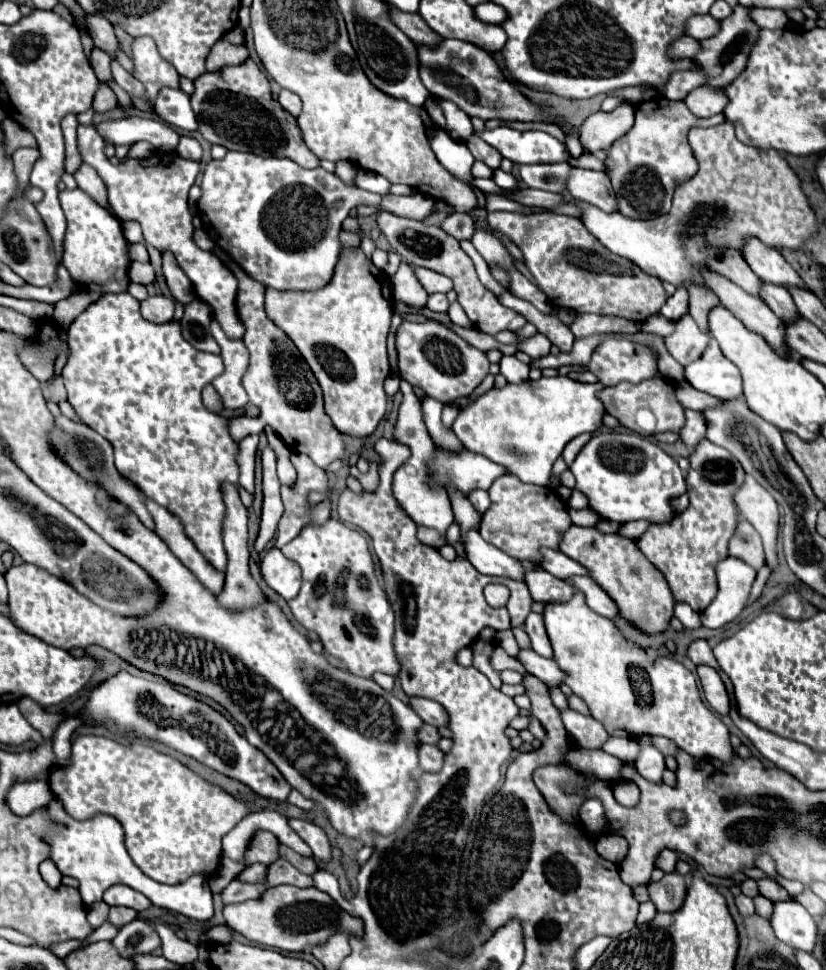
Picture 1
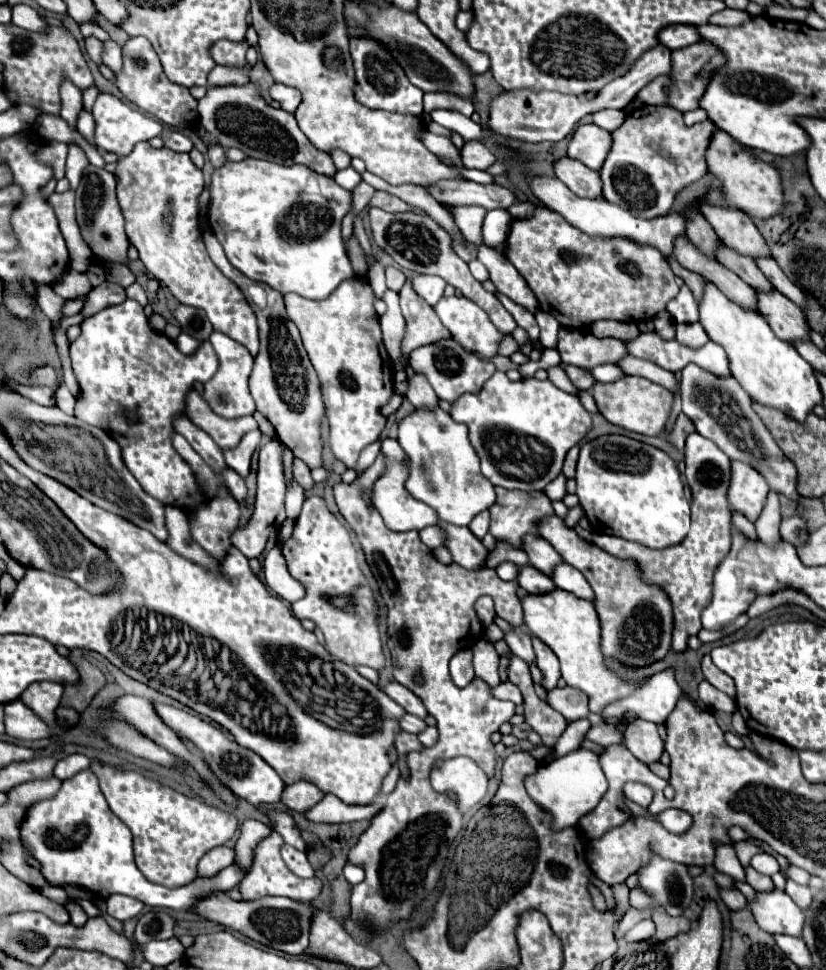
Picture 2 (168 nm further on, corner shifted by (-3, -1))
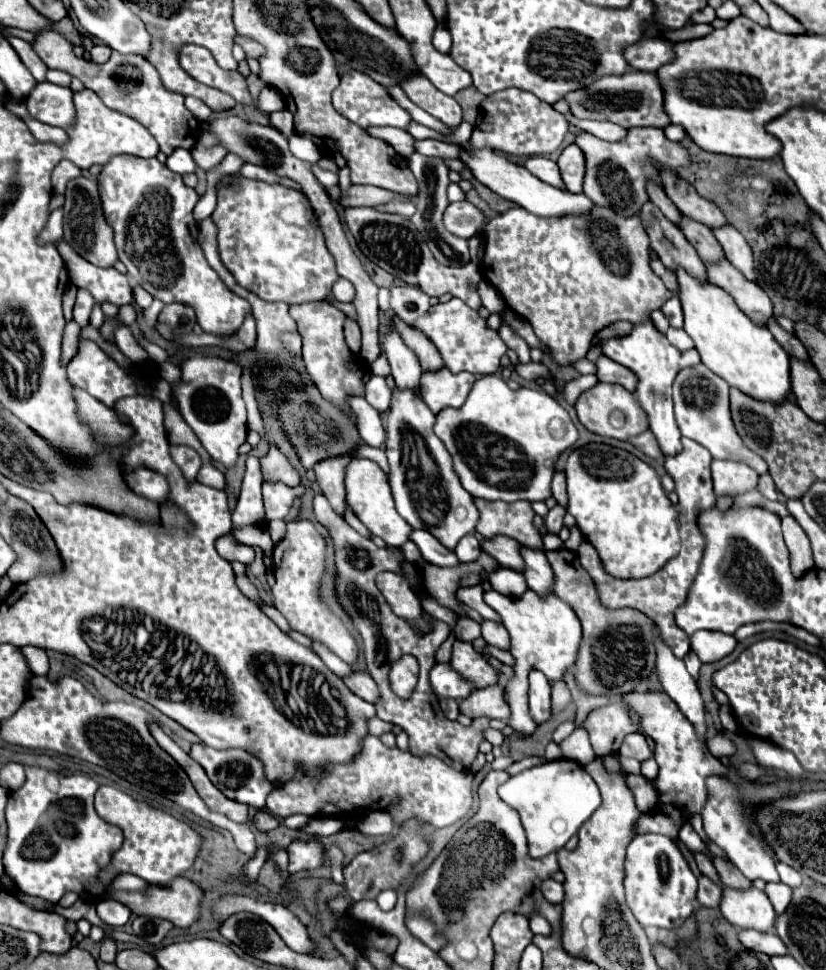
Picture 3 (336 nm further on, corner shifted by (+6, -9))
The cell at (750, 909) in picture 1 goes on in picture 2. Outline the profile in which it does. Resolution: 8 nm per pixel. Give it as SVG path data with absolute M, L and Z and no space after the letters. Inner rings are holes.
M720 889L720 895L724 899L724 903L734 911L734 909L742 909L742 907L748 907L748 901L746 897L738 891L738 889Z

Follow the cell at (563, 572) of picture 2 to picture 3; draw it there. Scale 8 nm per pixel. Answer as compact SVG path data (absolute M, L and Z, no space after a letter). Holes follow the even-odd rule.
M521 547L521 557L525 561L521 573L527 581L527 587L539 595L551 593L551 585L553 585L553 571L551 565L545 557L543 551L539 549L529 549L529 547Z

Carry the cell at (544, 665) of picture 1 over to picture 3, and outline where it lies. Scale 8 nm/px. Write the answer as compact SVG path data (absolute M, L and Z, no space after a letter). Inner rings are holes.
M481 621L481 637L491 643L491 645L497 645L501 649L509 649L509 633L503 629L501 623L497 621Z

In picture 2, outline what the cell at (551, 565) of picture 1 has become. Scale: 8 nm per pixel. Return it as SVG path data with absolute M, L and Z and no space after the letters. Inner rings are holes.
M526 537L522 549L528 553L530 563L546 575L554 571L554 565L562 563L562 557L558 557L556 549L542 537Z

